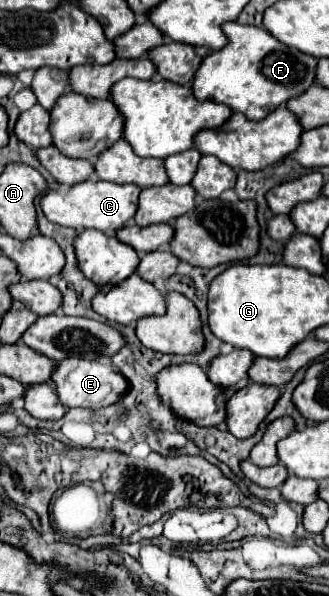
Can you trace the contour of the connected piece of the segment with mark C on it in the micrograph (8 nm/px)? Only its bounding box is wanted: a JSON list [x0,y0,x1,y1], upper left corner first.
[40,179,140,235]

